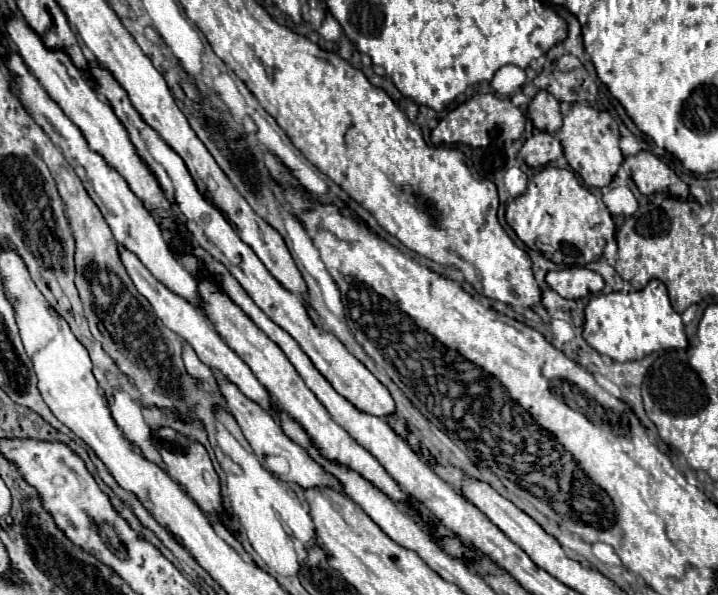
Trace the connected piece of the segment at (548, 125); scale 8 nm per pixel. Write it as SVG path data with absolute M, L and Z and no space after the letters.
M540 90L530 106L528 106L528 116L534 122L538 130L554 134L562 126L562 114L560 114L560 102L546 90Z

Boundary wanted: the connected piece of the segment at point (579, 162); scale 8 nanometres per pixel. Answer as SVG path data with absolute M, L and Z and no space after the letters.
M576 102L572 104L570 112L564 116L564 126L554 134L562 148L568 164L588 186L598 186L604 188L612 182L614 174L618 172L624 156L618 146L620 142L620 130L614 118L608 112L598 112L586 102Z

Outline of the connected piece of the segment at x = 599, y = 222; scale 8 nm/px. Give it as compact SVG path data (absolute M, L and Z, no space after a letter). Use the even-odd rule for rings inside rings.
M544 166L530 178L526 192L508 204L506 222L530 250L538 250L562 266L586 266L598 260L606 240L616 234L615 222L604 202L584 188L572 170L556 166Z

